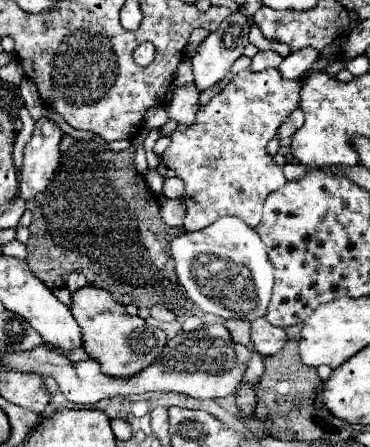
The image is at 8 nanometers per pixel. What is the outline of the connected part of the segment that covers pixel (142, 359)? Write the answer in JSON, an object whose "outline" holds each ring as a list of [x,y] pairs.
{"outline":[[[86,285],[72,293],[70,303],[72,317],[82,329],[82,349],[90,359],[102,365],[102,373],[112,377],[130,377],[156,361],[158,351],[166,345],[166,333],[150,327],[144,319],[126,313],[126,307],[114,301],[114,297],[98,287]]]}

